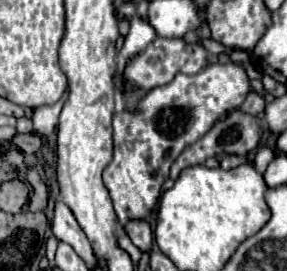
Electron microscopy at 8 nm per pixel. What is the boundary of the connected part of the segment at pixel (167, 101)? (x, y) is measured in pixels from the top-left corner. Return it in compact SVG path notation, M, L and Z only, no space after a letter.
M214 63L206 65L196 75L178 73L168 85L150 89L138 101L136 109L114 113L114 155L102 175L118 221L118 227L112 233L114 237L126 235L126 225L132 219L150 219L176 157L188 145L202 139L222 115L240 107L248 91L250 81L240 65Z

